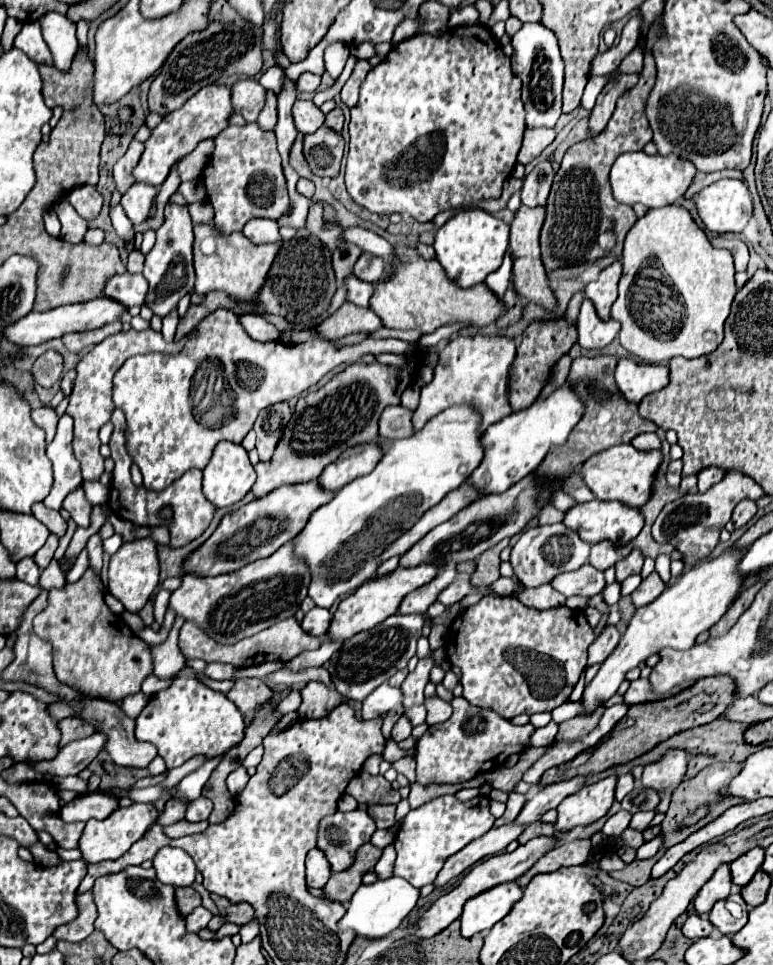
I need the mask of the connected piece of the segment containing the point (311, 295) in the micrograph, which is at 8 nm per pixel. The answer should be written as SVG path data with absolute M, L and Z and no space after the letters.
M312 235L304 237L304 239L294 237L288 241L282 241L262 289L258 291L258 295L254 299L246 301L248 305L240 307L236 297L226 295L224 291L212 291L206 295L206 299L200 305L190 305L186 315L180 317L174 341L180 341L184 335L188 335L192 331L192 327L202 319L202 305L214 305L214 309L226 307L226 309L234 311L236 315L272 313L272 315L286 317L288 321L308 321L312 317L318 317L328 307L334 293L336 293L336 277L332 271L330 249L318 237L312 237Z

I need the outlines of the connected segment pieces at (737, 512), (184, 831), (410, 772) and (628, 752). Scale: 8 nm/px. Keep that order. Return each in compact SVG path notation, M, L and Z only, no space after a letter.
M740 501L736 507L734 507L734 511L732 511L732 523L734 523L734 527L738 529L738 527L742 527L742 525L746 525L754 515L756 515L756 503L754 501Z
M178 821L174 825L168 825L164 827L164 835L170 837L170 839L176 839L176 837L186 837L186 835L194 835L194 833L202 833L204 829L208 827L208 821L200 821L200 823L188 823L188 821Z
M402 757L402 759L396 761L392 767L394 767L398 773L402 773L404 777L408 777L410 783L416 781L416 779L414 779L414 759L412 759L412 757Z
M714 675L714 677L700 679L694 687L690 687L690 689L686 689L686 691L674 695L674 697L668 697L668 699L662 699L662 701L656 701L656 703L632 705L628 709L626 717L610 731L610 735L606 735L594 747L594 751L586 757L584 763L580 763L580 765L574 763L574 767L572 765L560 765L560 767L548 769L542 775L542 785L540 787L550 785L550 783L558 783L558 781L564 781L564 779L570 779L570 777L576 777L576 775L600 773L600 771L606 771L614 765L628 763L628 761L648 753L658 743L670 739L676 733L712 723L714 719L718 719L728 709L728 705L734 701L734 695L736 695L734 679L728 677L728 675Z

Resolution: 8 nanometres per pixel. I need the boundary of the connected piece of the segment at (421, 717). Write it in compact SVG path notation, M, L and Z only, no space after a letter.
M424 705L404 709L404 715L410 719L412 727L416 727L416 725L420 725L420 723L424 723L424 721L426 721L426 709L424 709Z

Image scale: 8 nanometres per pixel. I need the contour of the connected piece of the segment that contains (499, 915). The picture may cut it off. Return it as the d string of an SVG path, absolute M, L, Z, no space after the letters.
M514 881L498 885L488 893L480 893L478 897L474 897L474 901L468 901L466 909L462 911L460 935L470 939L476 933L488 931L512 911L514 903L520 901L520 897L522 889Z

